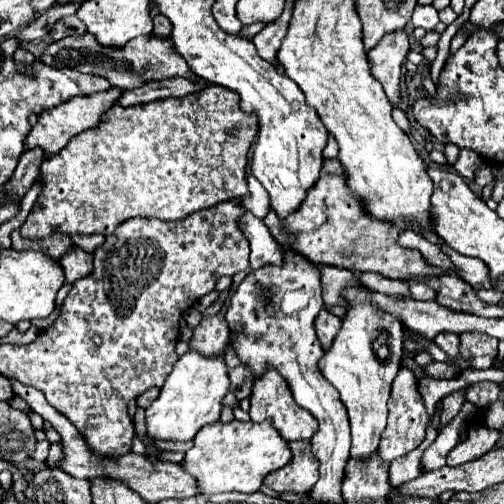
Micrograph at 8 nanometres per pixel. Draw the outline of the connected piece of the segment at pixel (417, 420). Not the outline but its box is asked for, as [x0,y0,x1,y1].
[379,370,427,464]

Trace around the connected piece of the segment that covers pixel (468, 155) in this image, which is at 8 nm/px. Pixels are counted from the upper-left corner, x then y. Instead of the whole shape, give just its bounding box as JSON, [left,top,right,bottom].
[453,148,482,181]

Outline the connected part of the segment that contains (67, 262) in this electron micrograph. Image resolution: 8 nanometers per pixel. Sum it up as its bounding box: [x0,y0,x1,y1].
[61,248,93,282]

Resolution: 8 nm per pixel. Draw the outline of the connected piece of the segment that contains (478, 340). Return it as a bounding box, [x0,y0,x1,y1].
[461,332,497,368]

